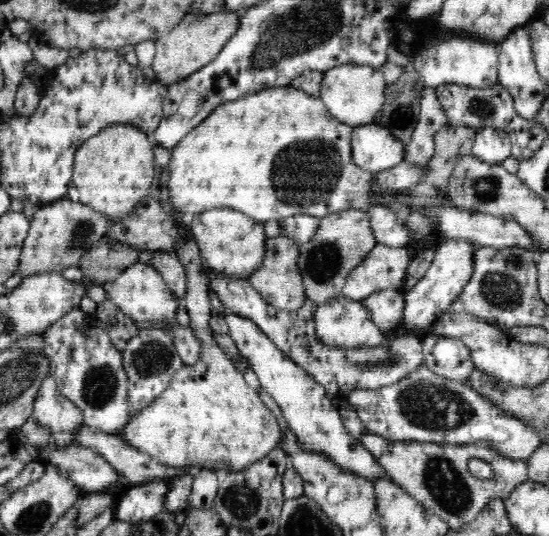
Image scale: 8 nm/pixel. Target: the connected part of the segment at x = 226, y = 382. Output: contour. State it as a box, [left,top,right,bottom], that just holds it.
[119,168,280,475]

